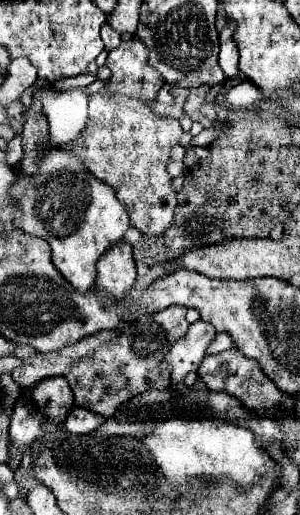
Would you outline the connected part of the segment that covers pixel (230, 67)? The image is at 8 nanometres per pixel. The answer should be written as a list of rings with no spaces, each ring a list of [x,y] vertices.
[[[225,25],[223,31],[219,33],[219,65],[223,69],[223,73],[227,77],[235,77],[239,67],[237,67],[237,59],[239,59],[239,51],[235,47],[235,41],[233,41],[233,27],[231,25]]]

